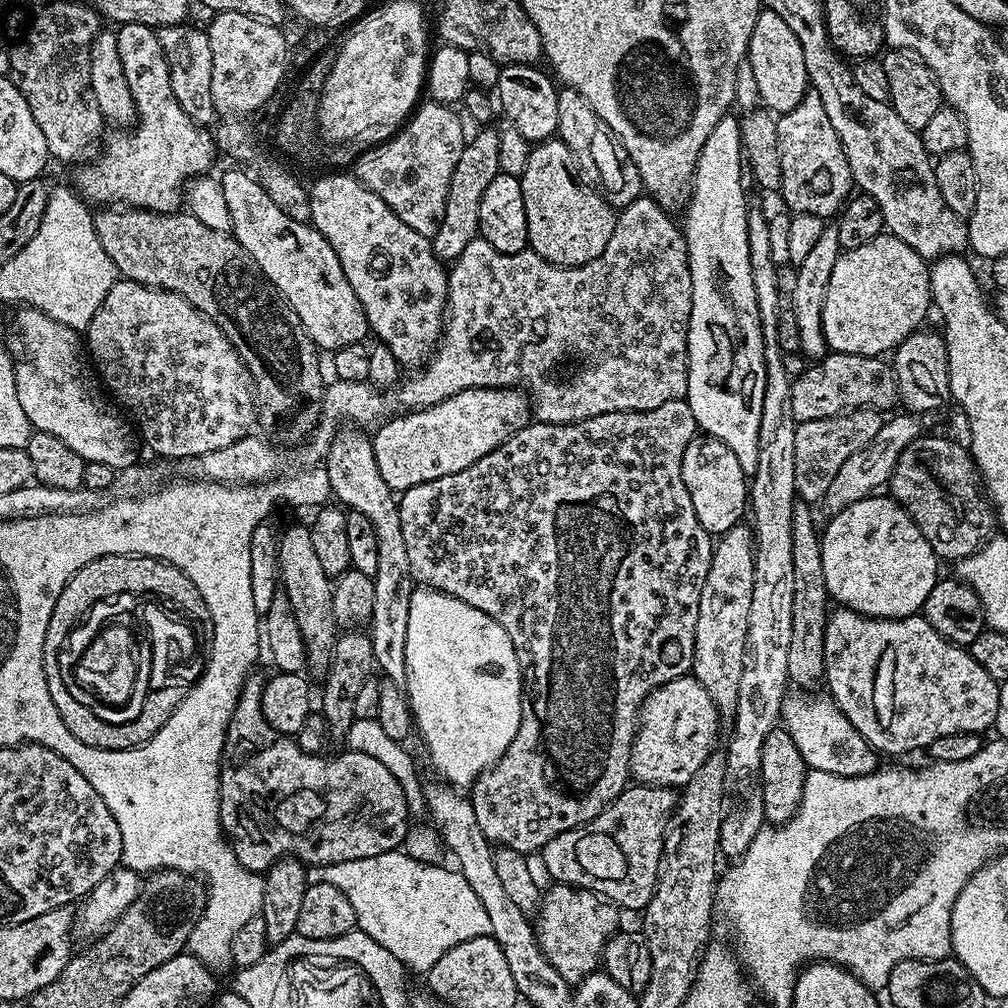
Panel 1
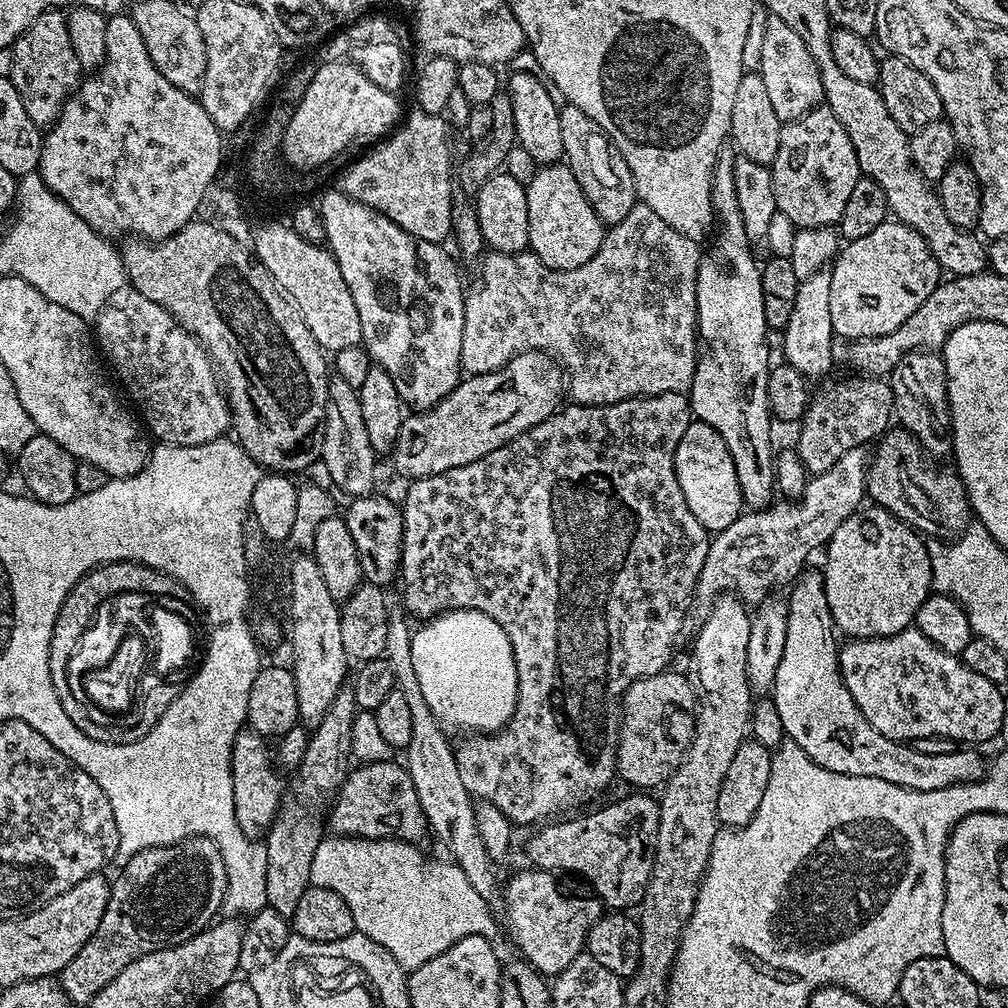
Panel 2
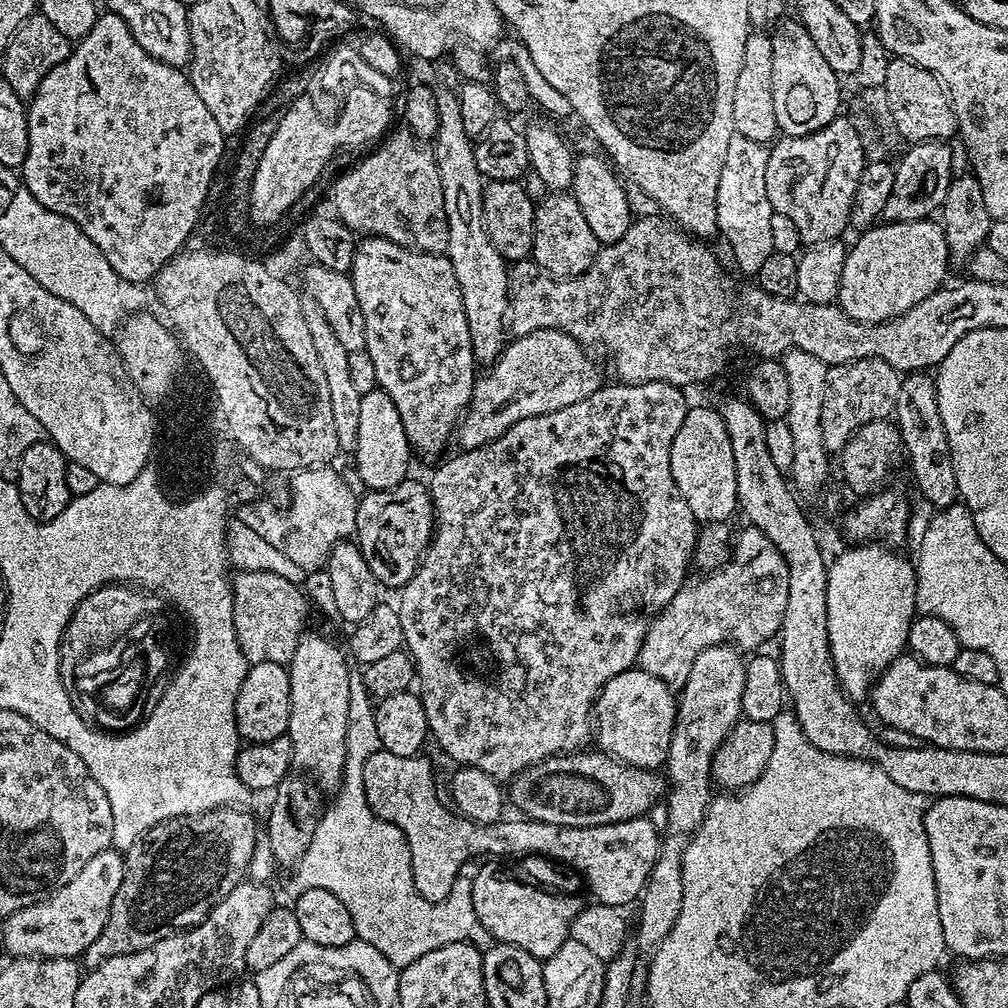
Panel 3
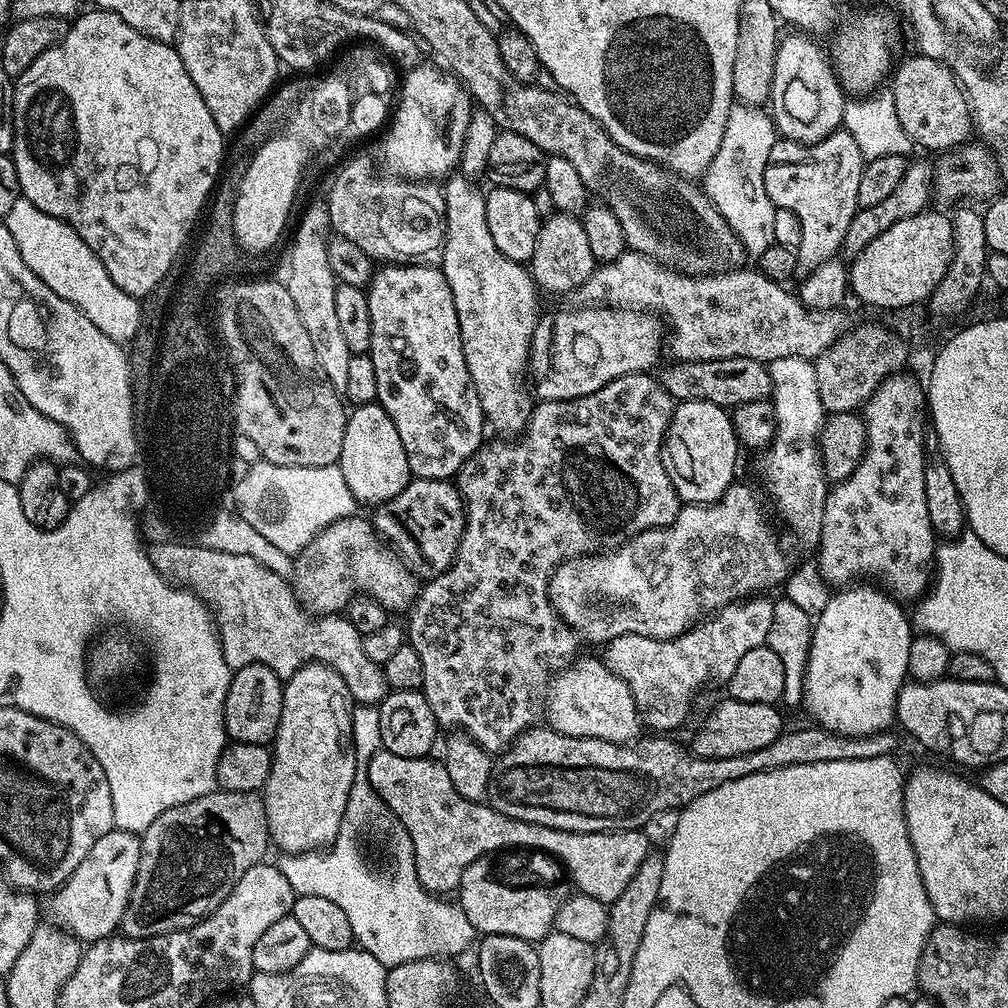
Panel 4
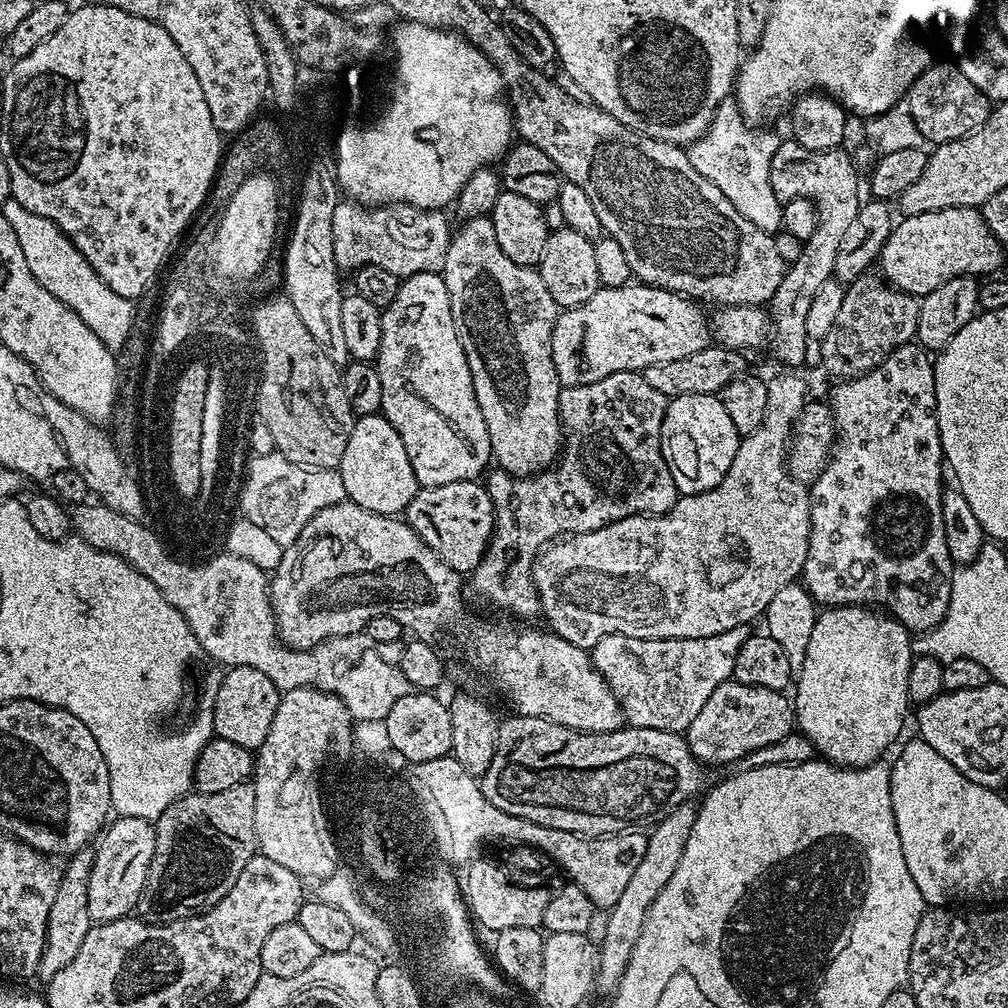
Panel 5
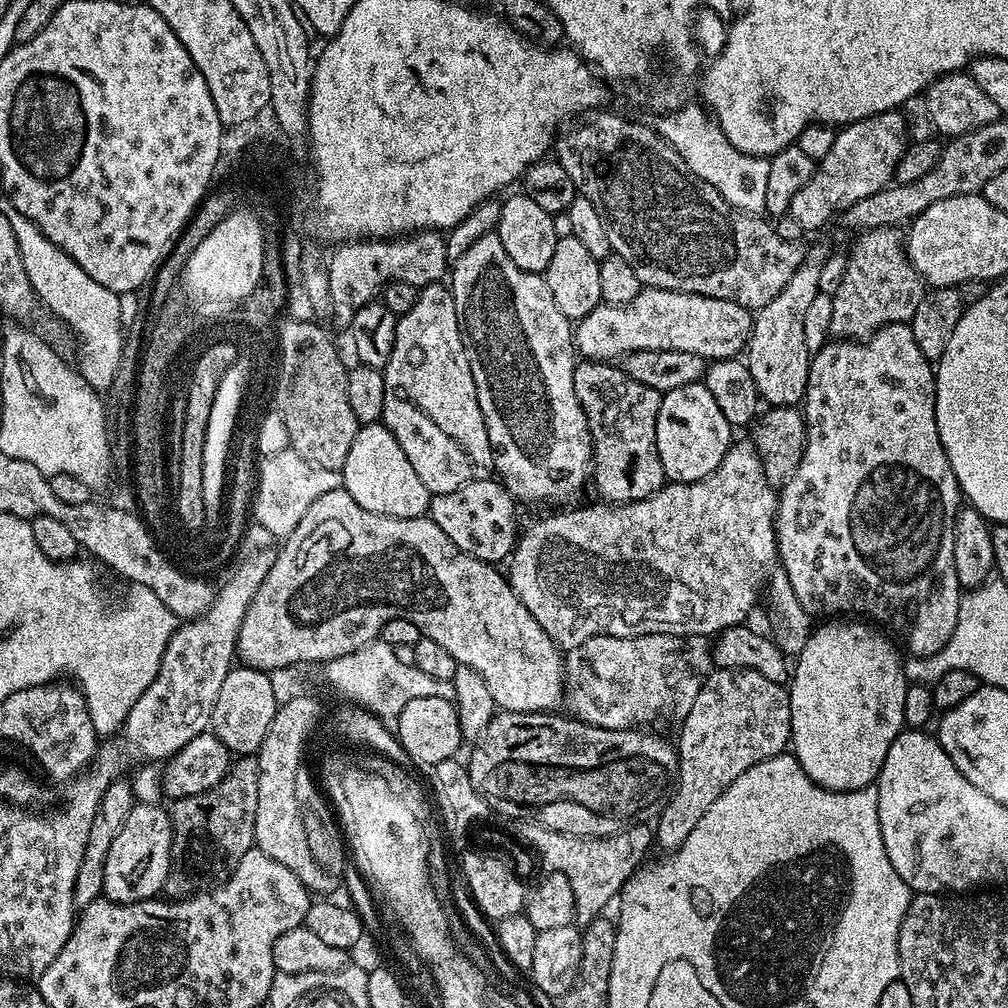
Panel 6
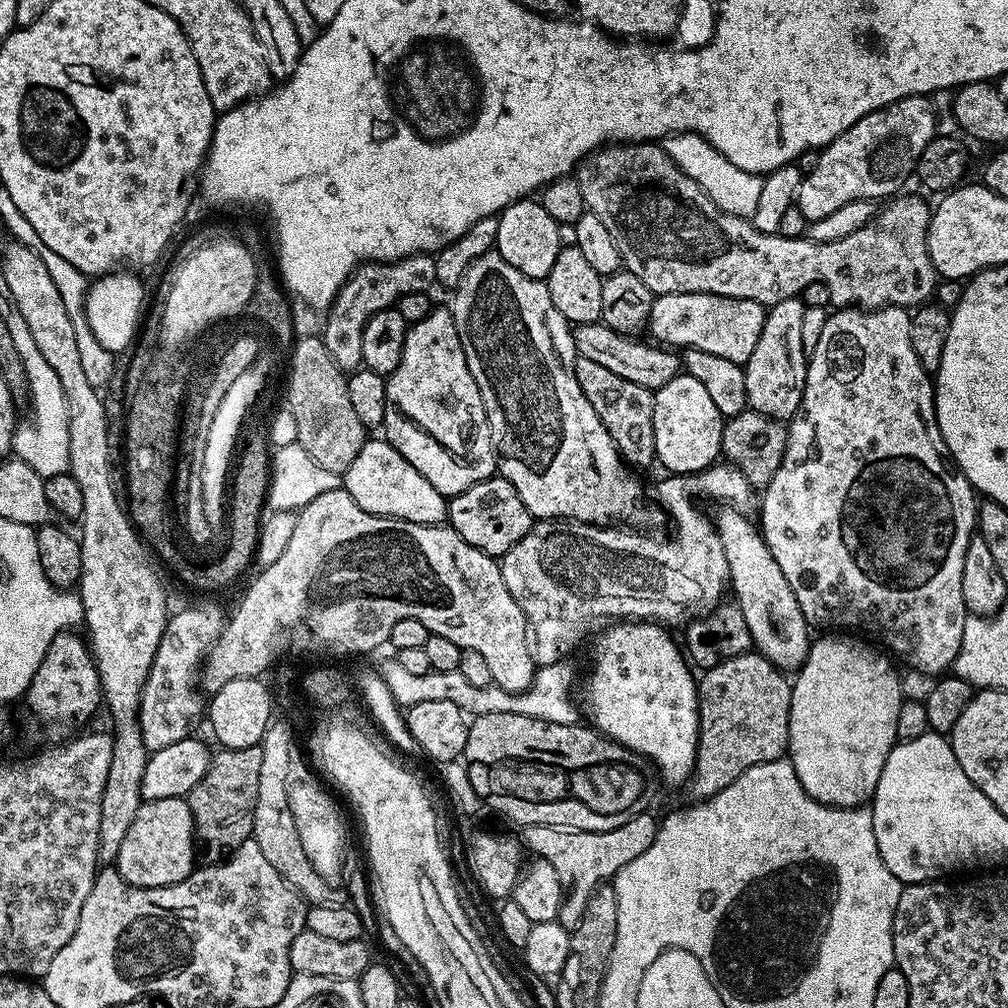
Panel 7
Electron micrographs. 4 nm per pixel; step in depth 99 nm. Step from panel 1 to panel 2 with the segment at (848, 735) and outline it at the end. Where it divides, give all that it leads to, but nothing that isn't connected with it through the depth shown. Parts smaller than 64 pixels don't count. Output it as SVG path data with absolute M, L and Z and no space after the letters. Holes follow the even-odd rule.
M804 570L791 588L792 593L786 596L786 646L782 649L782 662L778 662L778 674L774 674L770 689L770 698L778 710L778 718L782 718L787 739L802 746L809 758L826 770L882 778L882 782L894 782L894 786L919 792L969 784L984 775L986 760L971 747L960 746L950 754L918 754L911 743L878 734L878 730L866 722L862 710L858 710L840 673L837 633L826 602L823 571Z

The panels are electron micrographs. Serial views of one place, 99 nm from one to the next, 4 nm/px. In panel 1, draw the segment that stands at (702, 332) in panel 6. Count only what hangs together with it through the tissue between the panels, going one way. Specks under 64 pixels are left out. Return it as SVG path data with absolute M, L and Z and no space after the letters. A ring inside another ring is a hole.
M519 387L471 388L429 408L403 414L393 420L385 419L370 436L378 471L396 494L422 486L422 482L446 478L446 474L458 474L458 470L466 470L478 458L490 454L490 450L507 442L529 423L530 401Z

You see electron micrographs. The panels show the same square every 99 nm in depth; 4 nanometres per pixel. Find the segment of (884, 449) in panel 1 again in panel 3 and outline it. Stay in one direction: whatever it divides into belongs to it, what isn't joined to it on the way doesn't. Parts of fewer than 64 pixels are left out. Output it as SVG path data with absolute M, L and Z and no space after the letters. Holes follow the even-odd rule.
M752 525L744 528L741 533L735 535L728 560L719 568L701 575L704 576L701 580L693 579L685 583L672 601L657 615L660 617L652 625L647 625L640 647L638 667L646 674L652 674L654 678L666 682L673 690L684 687L686 678L690 678L690 666L694 666L694 658L698 658L702 650L730 643L743 651L752 652L756 650L754 648L779 635L789 602L789 566L784 555L770 542L770 538L764 532Z

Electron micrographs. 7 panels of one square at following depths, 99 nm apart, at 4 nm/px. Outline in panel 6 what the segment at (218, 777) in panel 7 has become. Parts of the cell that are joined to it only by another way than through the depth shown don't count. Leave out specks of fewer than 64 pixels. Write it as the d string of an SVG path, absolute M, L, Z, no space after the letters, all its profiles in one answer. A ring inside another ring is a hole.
M241 756L233 759L232 765L228 767L226 778L222 778L222 782L218 782L218 786L214 786L210 790L206 790L202 794L194 794L187 796L181 800L175 801L171 805L170 815L172 817L172 868L168 872L168 880L164 883L163 895L168 898L183 898L191 896L195 893L205 891L209 886L215 886L228 879L230 873L236 869L238 862L242 862L242 854L246 854L246 850L254 847L256 835L254 834L254 814L258 810L258 762L256 756Z

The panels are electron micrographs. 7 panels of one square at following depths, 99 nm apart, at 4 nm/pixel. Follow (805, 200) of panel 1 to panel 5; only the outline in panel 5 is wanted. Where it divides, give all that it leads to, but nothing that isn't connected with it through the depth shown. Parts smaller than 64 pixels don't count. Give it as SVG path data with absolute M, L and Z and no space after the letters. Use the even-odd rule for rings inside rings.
M793 138L785 139L778 146L774 158L770 162L770 186L780 201L793 200L794 198L806 198L811 204L816 205L816 229L810 238L804 241L804 249L798 258L798 262L787 265L782 282L770 301L770 345L772 352L781 360L784 366L800 366L808 356L810 341L806 334L806 313L810 311L810 305L814 294L821 288L822 282L833 279L834 258L837 257L839 243L845 237L846 229L854 216L858 214L862 197L862 180L856 177L856 168L852 165L850 157L840 148L830 149L829 152L815 152L806 150Z

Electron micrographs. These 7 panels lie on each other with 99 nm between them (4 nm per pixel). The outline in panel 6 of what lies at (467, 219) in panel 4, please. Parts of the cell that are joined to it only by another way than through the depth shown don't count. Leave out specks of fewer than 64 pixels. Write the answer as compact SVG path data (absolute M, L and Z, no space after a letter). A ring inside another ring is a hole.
M487 232L482 238L478 238L478 242L474 242L474 246L470 246L466 254L462 254L462 258L454 261L450 268L450 287L454 298L454 310L458 310L460 337L470 362L470 374L474 378L478 406L482 410L482 418L486 422L486 430L492 443L492 462L499 479L506 485L509 494L520 502L523 500L564 500L567 496L574 495L584 483L587 485L590 480L592 436L588 433L586 414L574 394L574 369L578 360L574 355L573 321L567 320L562 310L558 310L558 305L554 302L554 294L550 294L550 286L545 282L541 273L527 272L514 266L514 262L510 262L506 254L506 246L502 246L495 232Z

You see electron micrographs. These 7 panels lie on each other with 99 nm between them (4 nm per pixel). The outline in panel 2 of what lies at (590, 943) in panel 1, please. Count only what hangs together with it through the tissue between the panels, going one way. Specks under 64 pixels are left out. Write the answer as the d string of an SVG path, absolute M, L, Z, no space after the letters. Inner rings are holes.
M531 870L520 872L508 880L508 885L503 885L502 900L504 896L504 920L508 923L508 936L516 943L516 948L521 957L527 960L541 976L555 978L574 958L578 958L585 951L588 942L588 931L594 922L598 922L602 915L602 904L595 895L567 896L560 892L556 885L557 877L548 870Z

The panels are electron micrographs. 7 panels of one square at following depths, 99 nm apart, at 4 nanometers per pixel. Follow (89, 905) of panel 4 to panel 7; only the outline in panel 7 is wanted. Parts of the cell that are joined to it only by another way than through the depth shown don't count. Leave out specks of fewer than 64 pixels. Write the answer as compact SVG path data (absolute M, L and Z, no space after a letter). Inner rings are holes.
M185 797L146 800L141 803L130 830L126 830L126 838L122 838L122 846L116 855L114 867L130 886L170 886L182 882L194 871L197 863L196 848L198 849L196 827Z

